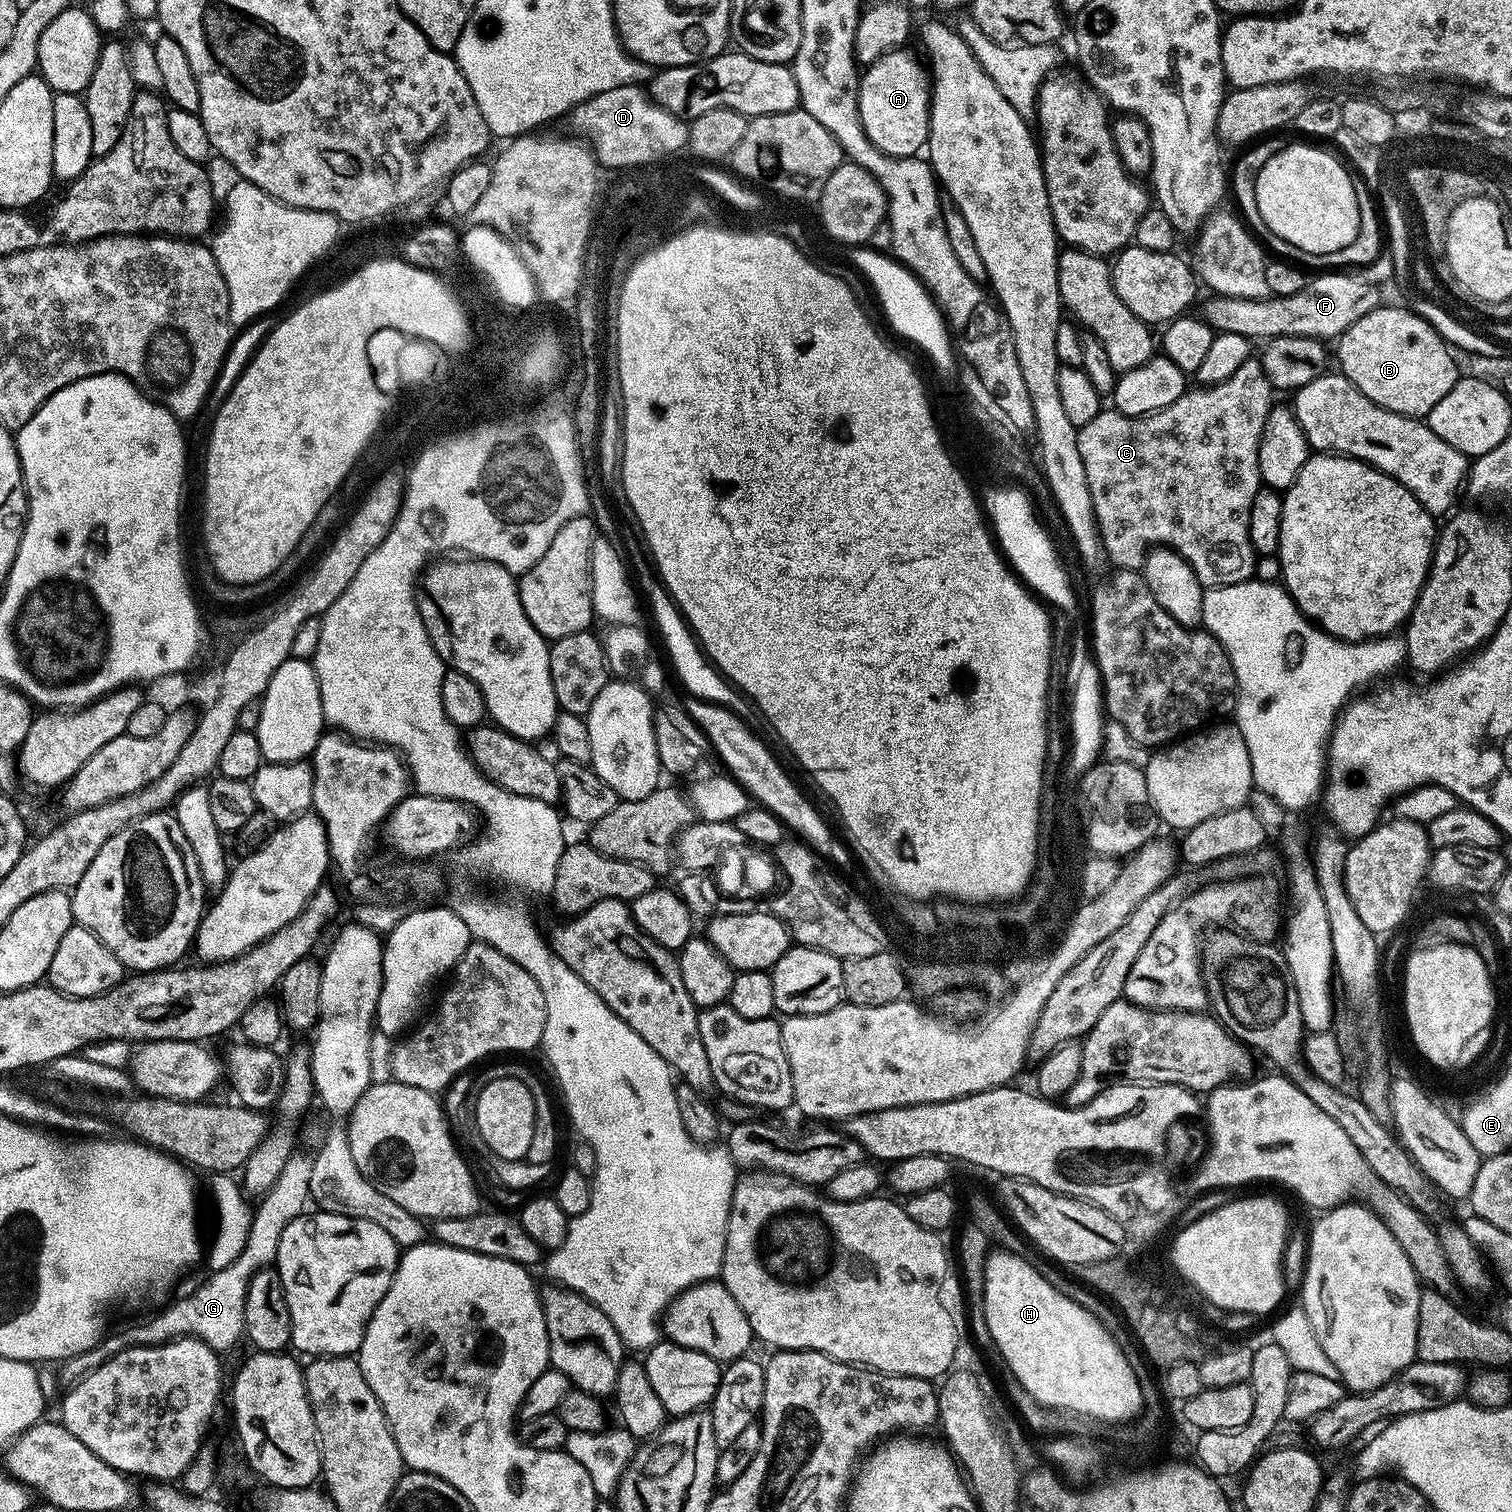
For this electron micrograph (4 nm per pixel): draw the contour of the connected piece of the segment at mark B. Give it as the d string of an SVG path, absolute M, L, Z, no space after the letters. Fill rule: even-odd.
M1387 306L1376 308L1370 314L1358 318L1354 326L1347 328L1338 338L1337 344L1340 345L1337 346L1336 352L1334 348L1334 356L1335 359L1336 356L1340 359L1339 371L1343 376L1350 382L1354 382L1354 386L1358 386L1358 390L1362 390L1366 398L1370 398L1386 410L1403 416L1427 417L1429 410L1438 406L1438 402L1442 402L1446 394L1450 394L1450 390L1456 385L1458 379L1453 349L1428 321L1408 306L1406 308L1387 308Z

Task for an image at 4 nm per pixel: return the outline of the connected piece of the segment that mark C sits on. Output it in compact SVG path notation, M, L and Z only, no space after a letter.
M1249 358L1246 362L1242 362L1242 366L1238 366L1238 370L1230 378L1217 384L1189 387L1177 400L1170 402L1170 406L1166 406L1162 410L1151 412L1145 416L1127 416L1115 410L1109 410L1109 412L1102 410L1094 419L1086 422L1086 426L1078 429L1076 433L1078 454L1082 454L1082 466L1086 466L1086 482L1090 486L1090 498L1094 502L1100 540L1103 542L1107 561L1111 561L1115 569L1124 568L1137 571L1143 567L1146 555L1150 550L1155 546L1161 546L1170 548L1185 558L1205 589L1234 585L1253 577L1258 557L1253 550L1249 536L1250 507L1254 506L1254 494L1258 494L1258 490L1262 487L1258 470L1258 450L1266 426L1266 418L1274 407L1272 396L1274 397L1274 389L1266 378L1259 359Z

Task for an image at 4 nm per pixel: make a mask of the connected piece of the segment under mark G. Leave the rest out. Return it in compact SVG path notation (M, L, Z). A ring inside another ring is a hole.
M300 1152L293 1153L283 1166L282 1172L274 1186L259 1199L253 1211L249 1237L246 1248L239 1258L235 1259L225 1270L211 1273L208 1280L202 1283L188 1296L172 1303L160 1314L150 1319L148 1324L140 1324L127 1330L135 1347L163 1344L180 1336L196 1336L206 1342L218 1354L230 1349L243 1337L245 1322L245 1298L250 1278L262 1268L269 1267L276 1258L278 1242L282 1231L291 1220L300 1216L305 1204L309 1201L310 1169L312 1159Z

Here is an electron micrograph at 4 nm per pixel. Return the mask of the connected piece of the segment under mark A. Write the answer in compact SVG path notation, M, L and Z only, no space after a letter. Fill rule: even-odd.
M897 50L878 58L863 69L860 78L858 110L862 130L887 156L914 156L928 143L932 81L925 61L908 51Z

